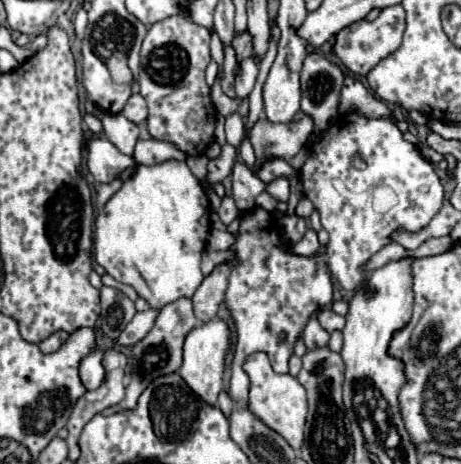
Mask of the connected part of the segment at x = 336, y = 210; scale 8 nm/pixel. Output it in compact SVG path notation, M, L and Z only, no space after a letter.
M361 115L339 117L339 121L331 123L331 127L313 145L305 165L299 171L299 177L305 197L321 213L321 225L329 233L327 265L341 287L349 291L355 291L363 285L363 263L389 243L389 235L397 227L407 231L419 231L427 227L443 203L443 185L433 165L415 145L403 139L397 125L385 119L365 119Z

